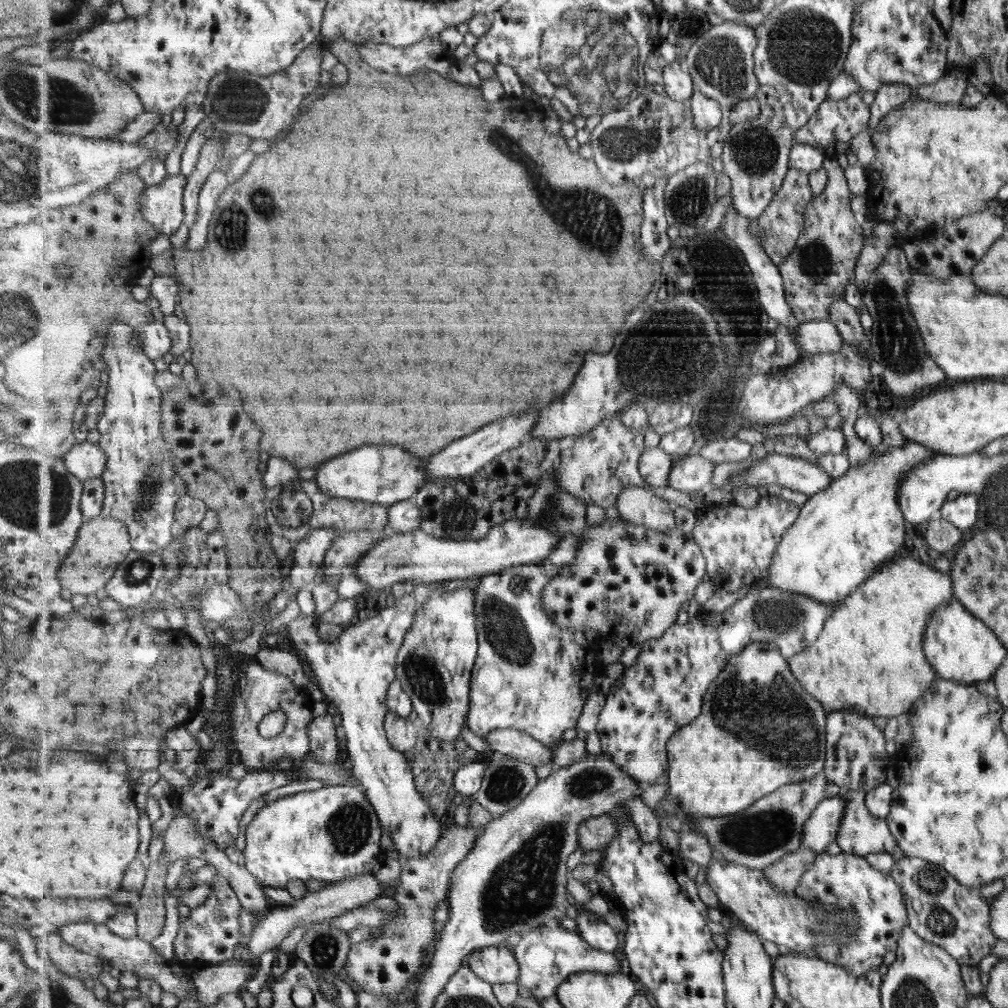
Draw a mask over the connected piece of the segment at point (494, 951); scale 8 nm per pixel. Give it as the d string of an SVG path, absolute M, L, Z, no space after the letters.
M510 945L476 951L468 959L467 966L491 984L517 983L521 978L521 966Z

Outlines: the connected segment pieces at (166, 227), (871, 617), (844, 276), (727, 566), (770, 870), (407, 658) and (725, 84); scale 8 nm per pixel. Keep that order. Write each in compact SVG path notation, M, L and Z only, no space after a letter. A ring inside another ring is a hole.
M169 175L156 186L149 185L140 200L147 220L163 234L175 234L184 223L184 192L188 176Z
M909 557L888 563L849 597L827 619L821 636L805 652L791 658L791 670L803 682L805 690L823 702L825 710L859 713L868 717L896 717L907 713L910 706L930 688L937 678L935 670L921 652L921 640L930 614L953 596L950 576Z
M838 159L825 160L829 184L821 195L814 196L806 212L804 231L793 252L778 266L784 278L786 297L794 315L803 322L829 321L832 304L838 298L846 299L847 287L856 276L856 266L865 246L863 228L851 210L853 197L846 171Z
M763 493L762 499L755 508L743 508L737 504L727 505L726 507L704 506L699 513L696 513L696 522L692 532L695 541L702 548L703 554L707 557L708 576L726 592L735 592L743 586L750 589L763 584L770 574L769 567L773 562L775 553L779 548L779 543L783 541L783 536L794 526L799 518L801 509L791 501L783 500L780 496L768 495Z
M799 847L762 871L779 892L795 892L817 855L816 850Z
M476 587L454 589L424 604L418 614L415 614L416 621L406 634L406 640L398 654L397 680L401 681L405 692L411 696L419 723L424 724L441 742L455 742L461 739L461 732L468 728L471 678L479 648L475 597Z
M733 21L714 26L703 34L687 54L691 74L701 92L721 103L723 110L733 110L743 100L757 96L760 82L755 72L755 50L758 49L756 29Z

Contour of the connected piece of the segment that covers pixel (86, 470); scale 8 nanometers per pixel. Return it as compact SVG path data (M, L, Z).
M80 440L67 454L67 469L82 481L102 476L107 468L107 453L100 444Z

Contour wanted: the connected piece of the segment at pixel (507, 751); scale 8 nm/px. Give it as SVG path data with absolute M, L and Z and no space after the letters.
M499 729L492 730L483 737L496 755L507 755L531 763L533 766L554 765L555 747L543 744L529 733L517 729Z

